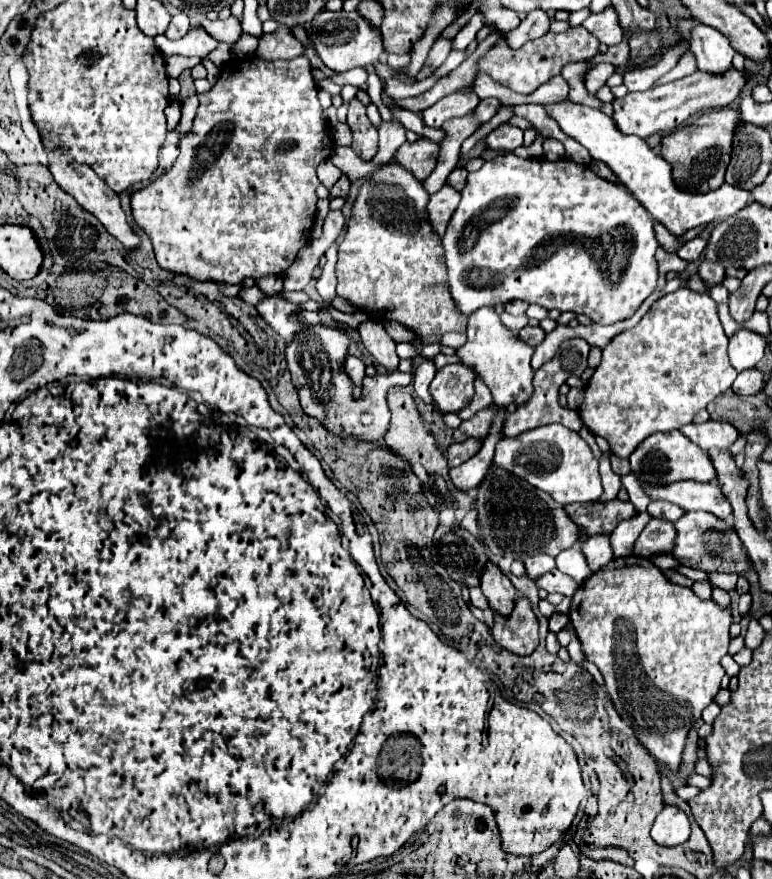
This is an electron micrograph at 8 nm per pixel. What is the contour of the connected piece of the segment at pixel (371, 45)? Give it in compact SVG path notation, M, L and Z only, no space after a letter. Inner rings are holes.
M325 10L317 14L317 18L313 18L313 40L315 40L315 48L321 62L335 72L347 72L357 66L377 64L379 56L385 52L385 46L381 42L381 32L369 26L369 22L361 18L357 10L355 12L345 12L345 10L327 12Z

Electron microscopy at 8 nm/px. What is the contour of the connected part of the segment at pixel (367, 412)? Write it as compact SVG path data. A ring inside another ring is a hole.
M317 326L301 332L295 336L285 350L287 366L293 378L295 388L299 390L299 400L303 410L309 416L321 420L323 426L331 428L333 432L345 432L343 436L357 436L377 444L385 444L383 436L389 426L389 408L385 396L393 386L407 386L413 381L411 372L393 372L393 374L377 374L373 378L365 378L361 398L353 398L353 382L343 372L343 362L347 358L349 338L335 328Z

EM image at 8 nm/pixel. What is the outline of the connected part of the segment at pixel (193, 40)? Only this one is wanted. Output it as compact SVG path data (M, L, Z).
M191 28L183 38L171 41L164 34L155 37L155 45L159 52L163 52L163 56L199 56L205 58L211 50L215 50L219 46L217 40L213 40L213 36L201 28Z

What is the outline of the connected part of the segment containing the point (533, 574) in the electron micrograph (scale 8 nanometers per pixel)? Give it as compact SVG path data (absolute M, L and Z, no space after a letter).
M535 554L525 560L525 568L527 568L529 578L537 578L555 568L555 558L551 558L547 554Z

